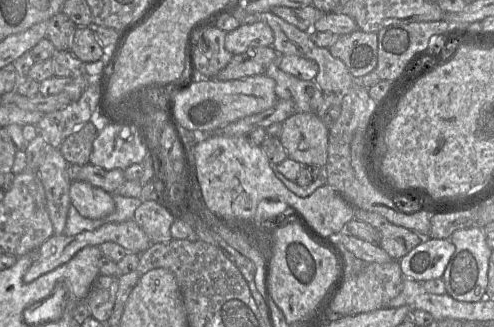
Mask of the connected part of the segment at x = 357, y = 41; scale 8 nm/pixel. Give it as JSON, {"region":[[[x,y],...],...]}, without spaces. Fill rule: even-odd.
{"region":[[[358,29],[350,34],[338,36],[336,42],[328,49],[357,79],[374,71],[377,66],[377,33],[367,33]]]}

